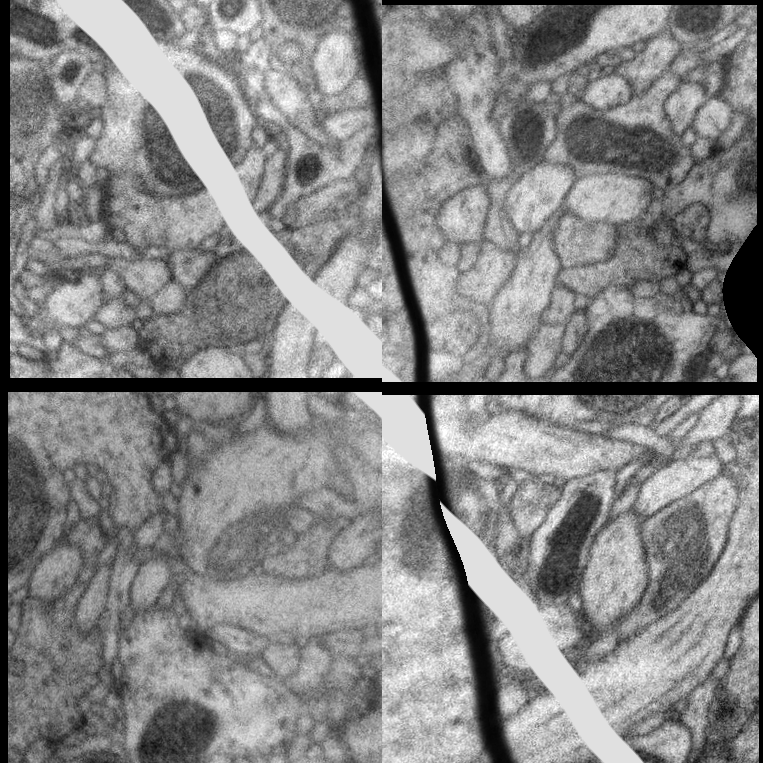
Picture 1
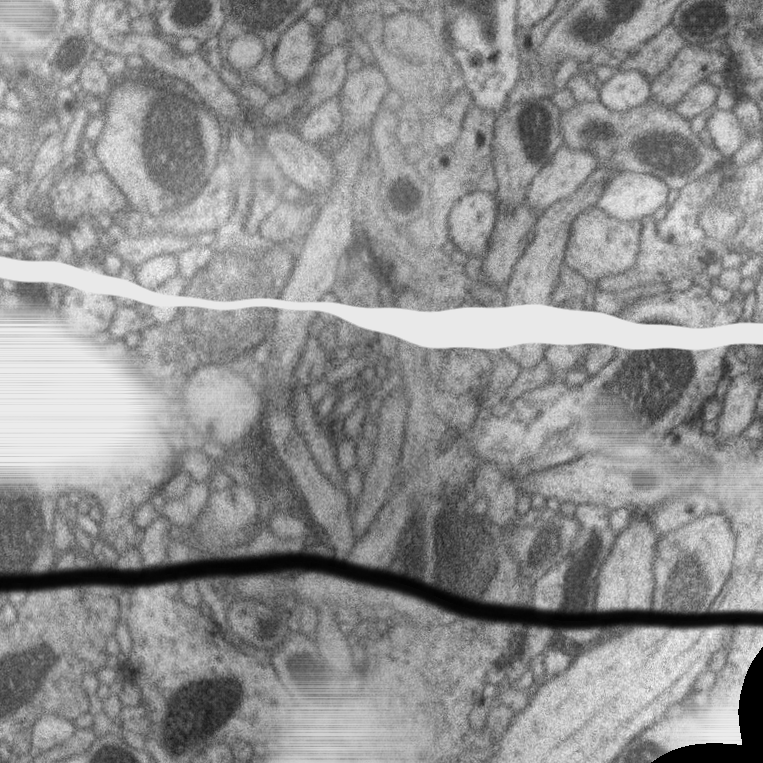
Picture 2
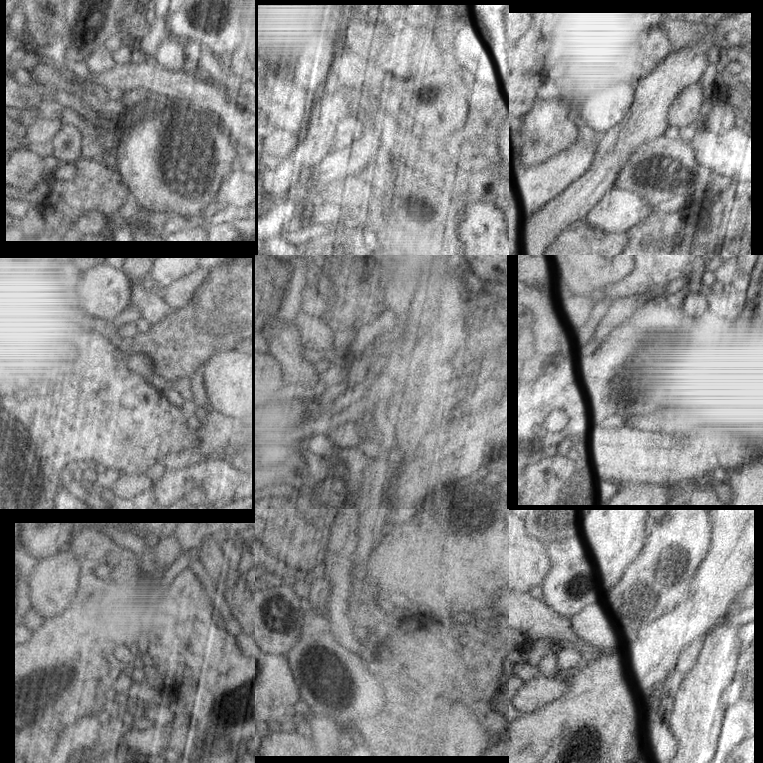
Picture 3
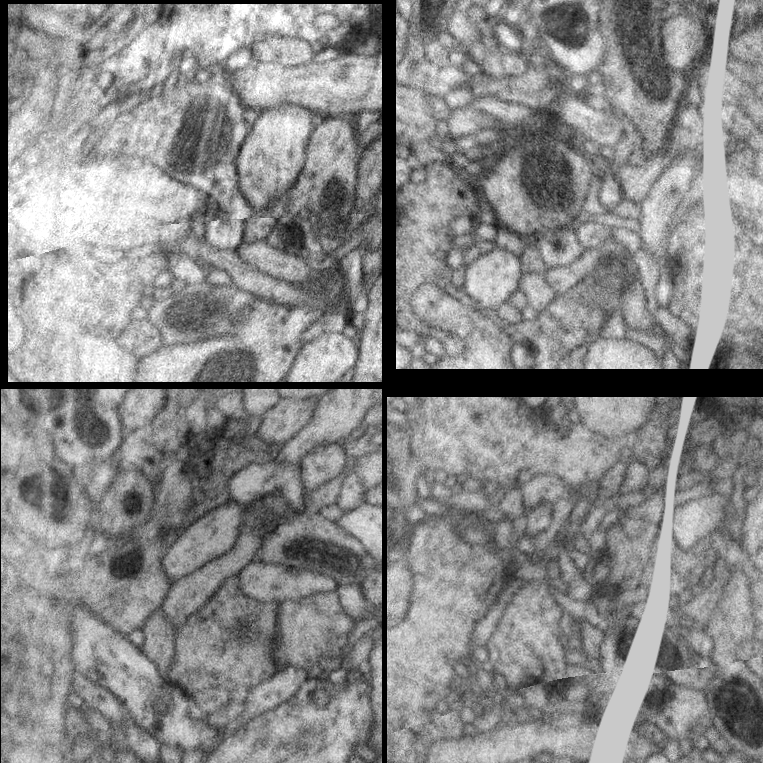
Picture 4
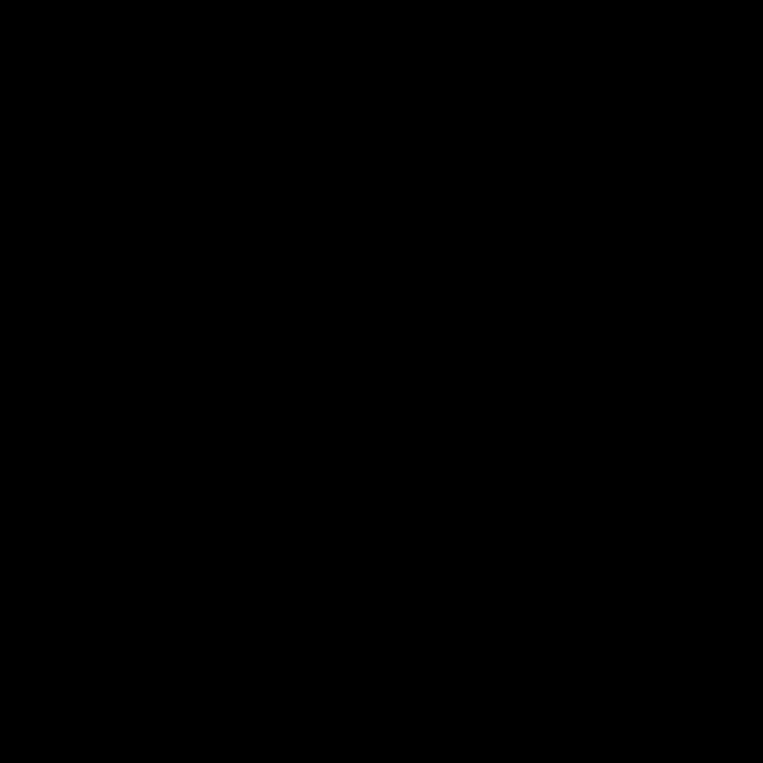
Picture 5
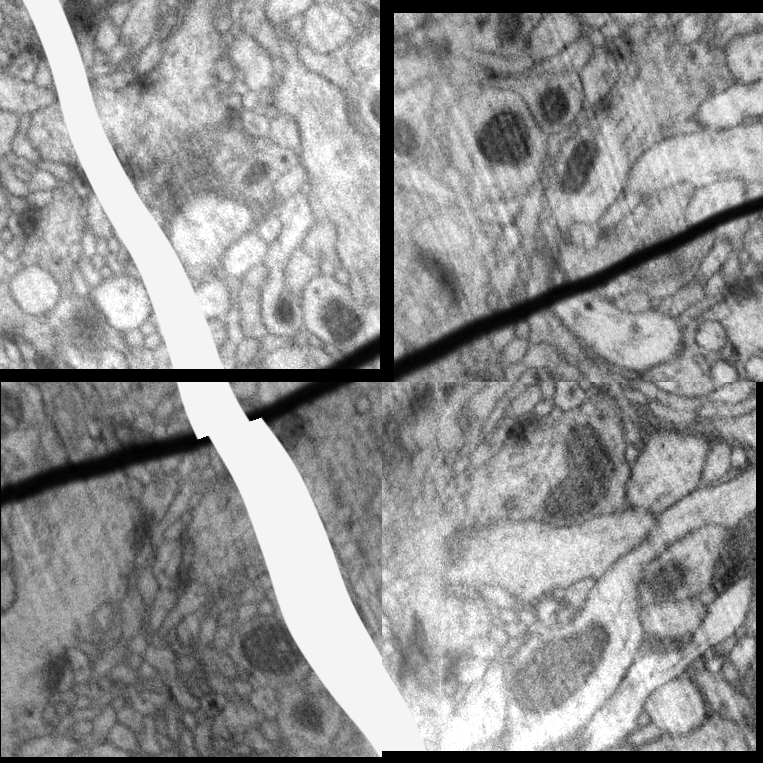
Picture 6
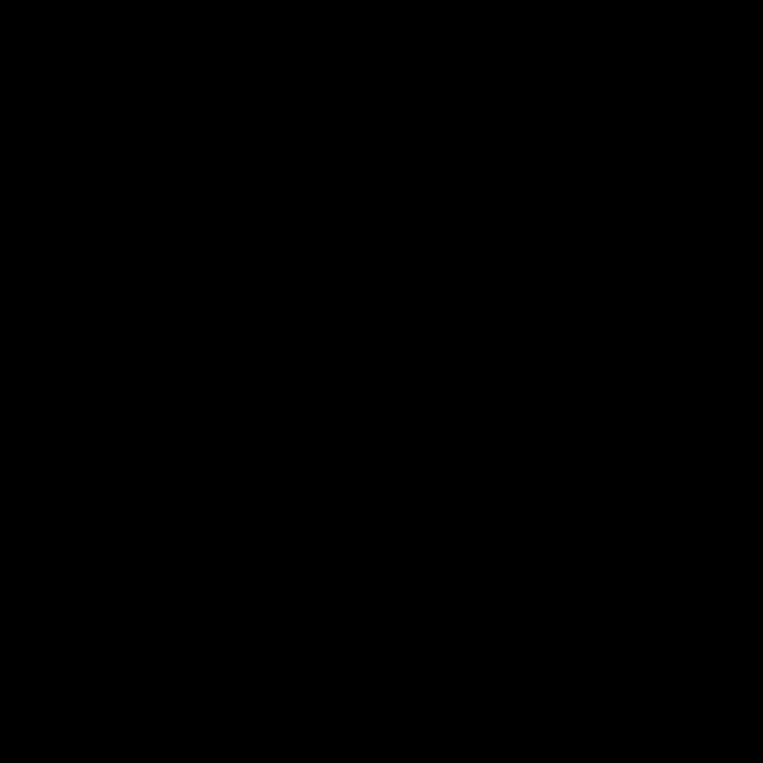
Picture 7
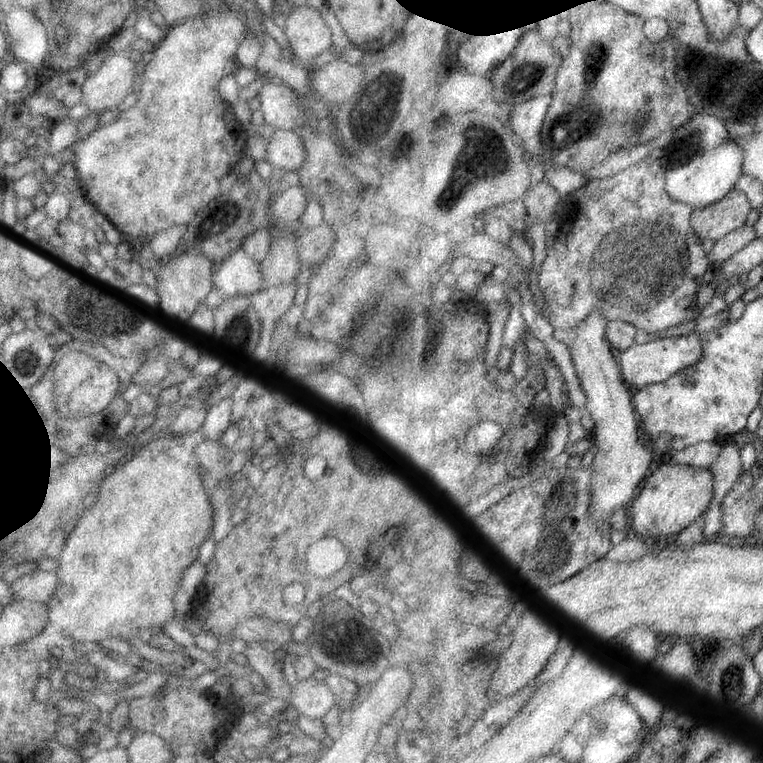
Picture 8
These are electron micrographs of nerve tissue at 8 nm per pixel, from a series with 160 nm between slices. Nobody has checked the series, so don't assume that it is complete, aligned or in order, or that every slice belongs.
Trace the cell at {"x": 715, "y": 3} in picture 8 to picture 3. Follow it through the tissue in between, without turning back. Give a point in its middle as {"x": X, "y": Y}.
{"x": 685, "y": 111}

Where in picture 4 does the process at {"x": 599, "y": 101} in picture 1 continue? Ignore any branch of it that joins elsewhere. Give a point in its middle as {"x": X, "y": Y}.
{"x": 256, "y": 481}

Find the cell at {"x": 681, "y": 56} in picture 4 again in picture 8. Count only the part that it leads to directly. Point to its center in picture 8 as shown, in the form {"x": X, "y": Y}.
{"x": 307, "y": 35}

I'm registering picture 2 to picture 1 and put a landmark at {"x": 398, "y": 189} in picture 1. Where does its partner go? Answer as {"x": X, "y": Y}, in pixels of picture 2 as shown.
{"x": 418, "y": 181}

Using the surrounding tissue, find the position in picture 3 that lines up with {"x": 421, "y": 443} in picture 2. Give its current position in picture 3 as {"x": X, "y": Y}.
{"x": 432, "y": 403}

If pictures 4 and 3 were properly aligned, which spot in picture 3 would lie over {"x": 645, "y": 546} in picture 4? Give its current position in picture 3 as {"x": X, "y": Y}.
{"x": 286, "y": 520}

